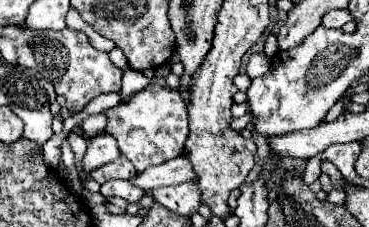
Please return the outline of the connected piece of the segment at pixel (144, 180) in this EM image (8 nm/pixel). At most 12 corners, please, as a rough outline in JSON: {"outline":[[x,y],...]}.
{"outline":[[187,156],[133,178],[145,192],[197,180]]}

